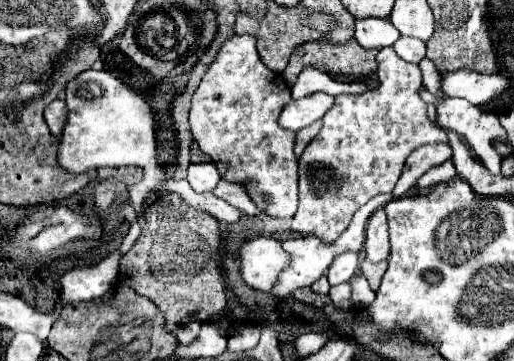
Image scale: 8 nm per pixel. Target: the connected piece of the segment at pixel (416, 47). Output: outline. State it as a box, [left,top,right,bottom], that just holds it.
[393,36,425,64]

